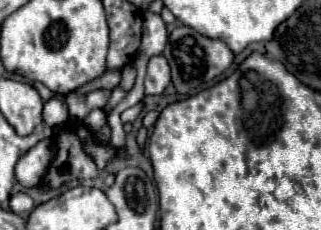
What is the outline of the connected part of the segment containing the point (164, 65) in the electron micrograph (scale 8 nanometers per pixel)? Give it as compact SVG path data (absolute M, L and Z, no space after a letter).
M154 55L148 61L148 73L144 79L144 87L148 95L160 95L170 83L170 67L164 55Z

